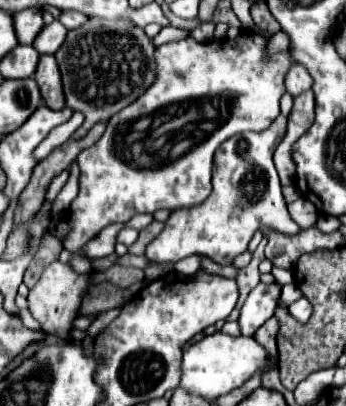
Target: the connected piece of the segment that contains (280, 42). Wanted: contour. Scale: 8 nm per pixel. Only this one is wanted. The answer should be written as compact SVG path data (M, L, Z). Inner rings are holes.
M279 31L273 37L269 37L269 53L273 53L273 51L287 51L289 45L291 45L291 39L289 39L289 35L285 31Z

